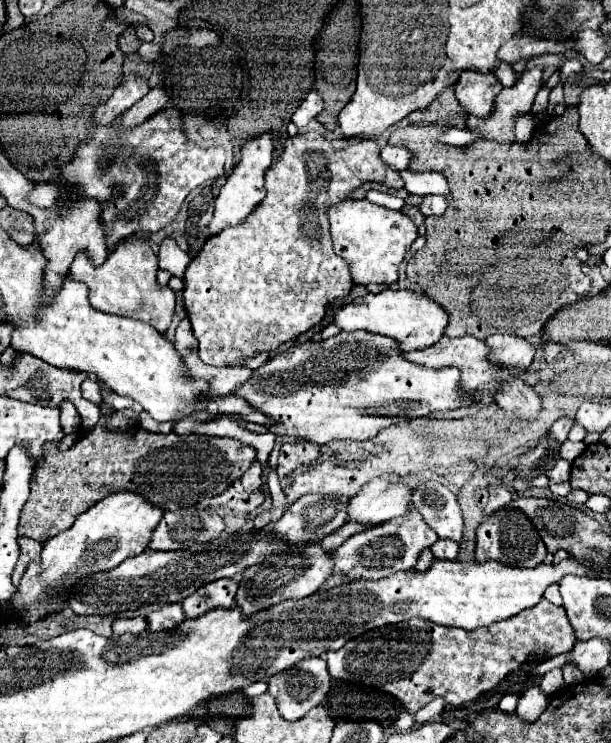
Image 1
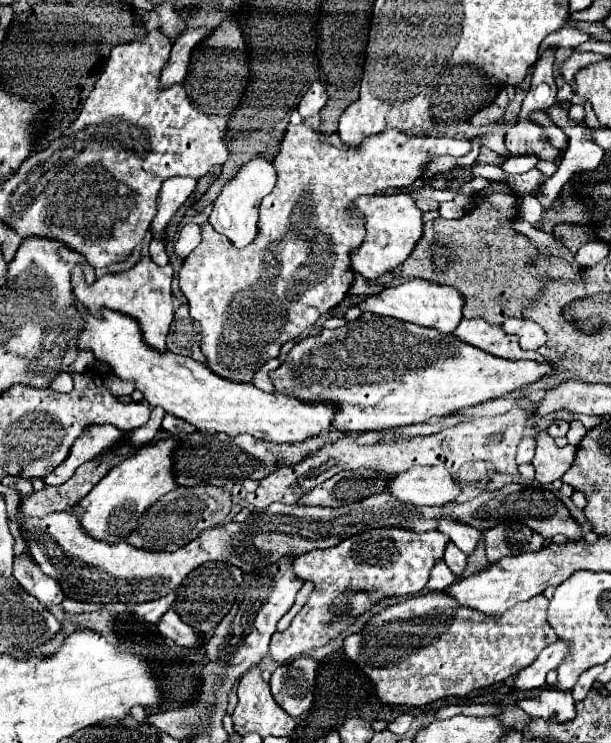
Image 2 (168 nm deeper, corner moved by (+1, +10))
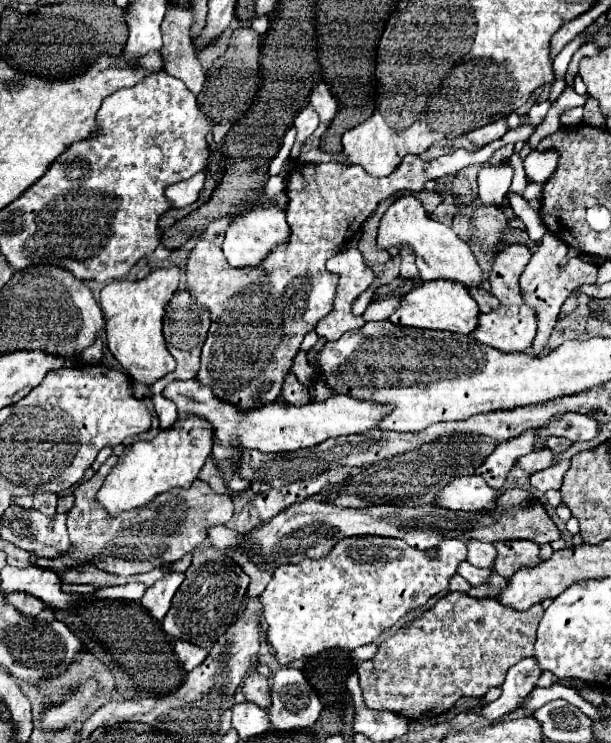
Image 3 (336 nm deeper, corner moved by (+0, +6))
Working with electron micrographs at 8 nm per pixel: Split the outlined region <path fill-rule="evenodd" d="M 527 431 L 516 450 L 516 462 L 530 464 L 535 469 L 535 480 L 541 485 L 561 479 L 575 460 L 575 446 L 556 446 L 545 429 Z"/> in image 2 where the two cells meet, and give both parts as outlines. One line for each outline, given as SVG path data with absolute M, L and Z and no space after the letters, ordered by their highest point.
M536 427L532 432L536 435L536 449L530 465L535 469L535 480L541 485L551 484L561 479L575 460L575 446L563 448L556 446L554 439L545 429Z
M527 431L526 436L521 439L521 443L516 450L516 462L520 464L530 464L534 458L536 449L536 435L532 431Z

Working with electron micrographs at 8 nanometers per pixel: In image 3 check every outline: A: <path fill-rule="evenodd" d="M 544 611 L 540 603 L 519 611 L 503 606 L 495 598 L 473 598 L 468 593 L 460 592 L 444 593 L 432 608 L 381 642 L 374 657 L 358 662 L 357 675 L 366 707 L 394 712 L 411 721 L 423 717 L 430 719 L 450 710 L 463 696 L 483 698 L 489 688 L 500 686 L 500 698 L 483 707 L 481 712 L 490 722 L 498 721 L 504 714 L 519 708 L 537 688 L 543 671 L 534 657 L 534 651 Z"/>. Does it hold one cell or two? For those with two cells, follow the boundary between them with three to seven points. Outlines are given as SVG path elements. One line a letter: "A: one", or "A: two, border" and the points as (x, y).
A: two, border (533, 657), (523, 657), (514, 663), (507, 670), (501, 686)

